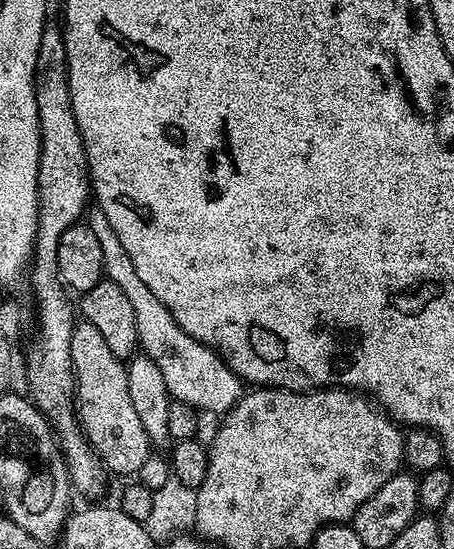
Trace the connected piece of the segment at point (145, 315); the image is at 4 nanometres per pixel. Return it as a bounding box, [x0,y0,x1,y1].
[87,207,243,414]

